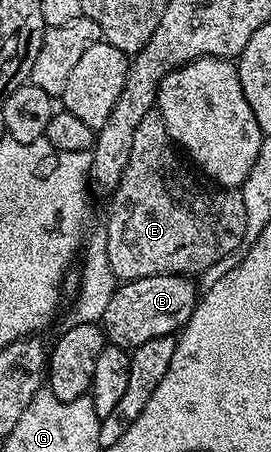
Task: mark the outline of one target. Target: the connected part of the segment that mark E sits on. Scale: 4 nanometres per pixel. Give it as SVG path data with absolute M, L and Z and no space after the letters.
M154 111L143 115L131 139L131 155L127 158L123 179L119 179L108 198L109 222L105 225L103 244L118 282L168 273L199 275L207 267L219 263L219 259L234 256L243 246L243 235L247 231L247 207L243 207L243 195L237 189L200 185L181 166L176 152L160 113Z

